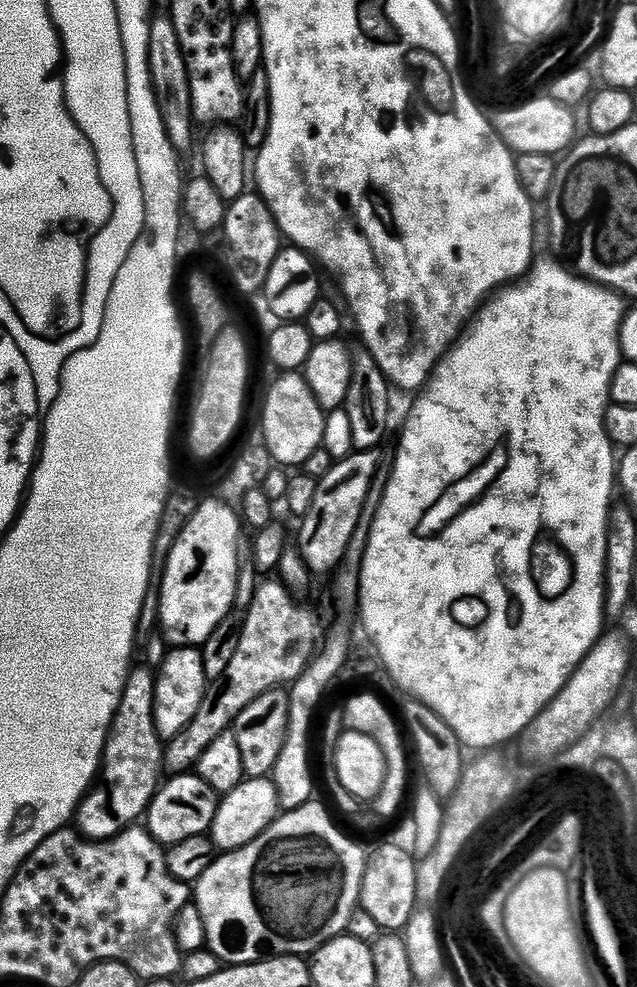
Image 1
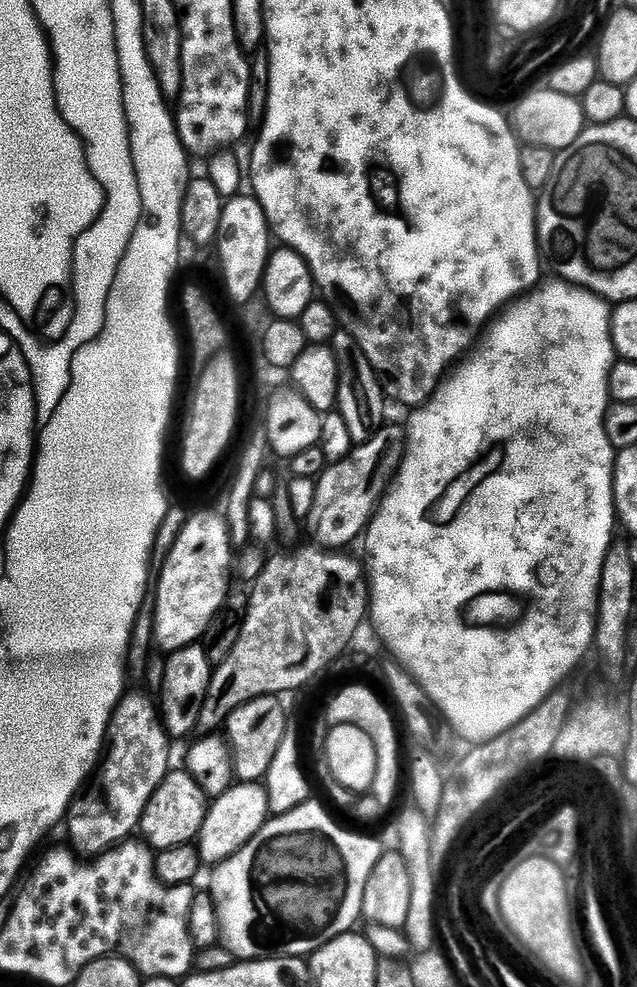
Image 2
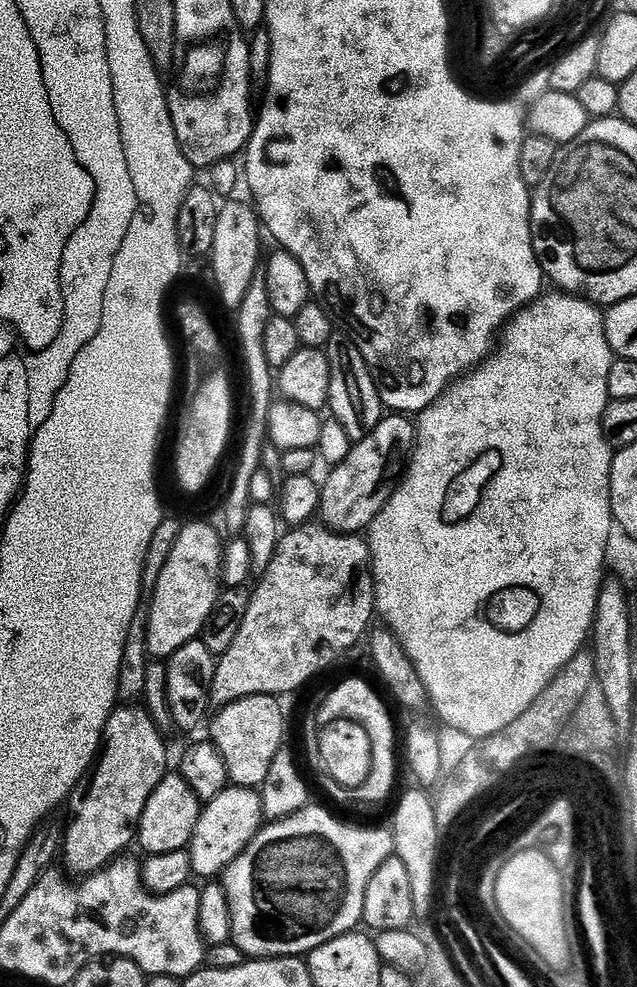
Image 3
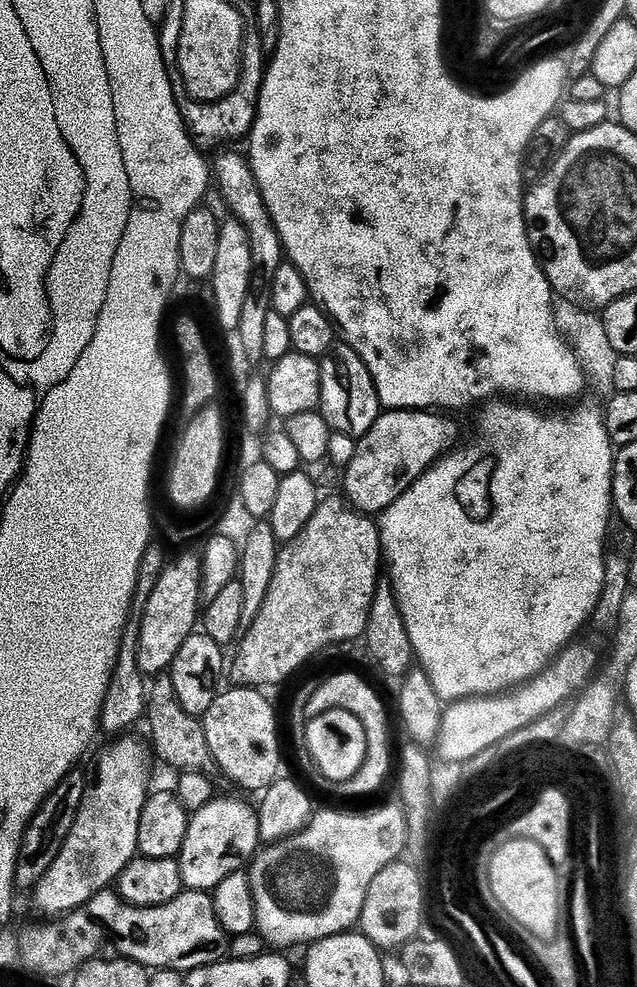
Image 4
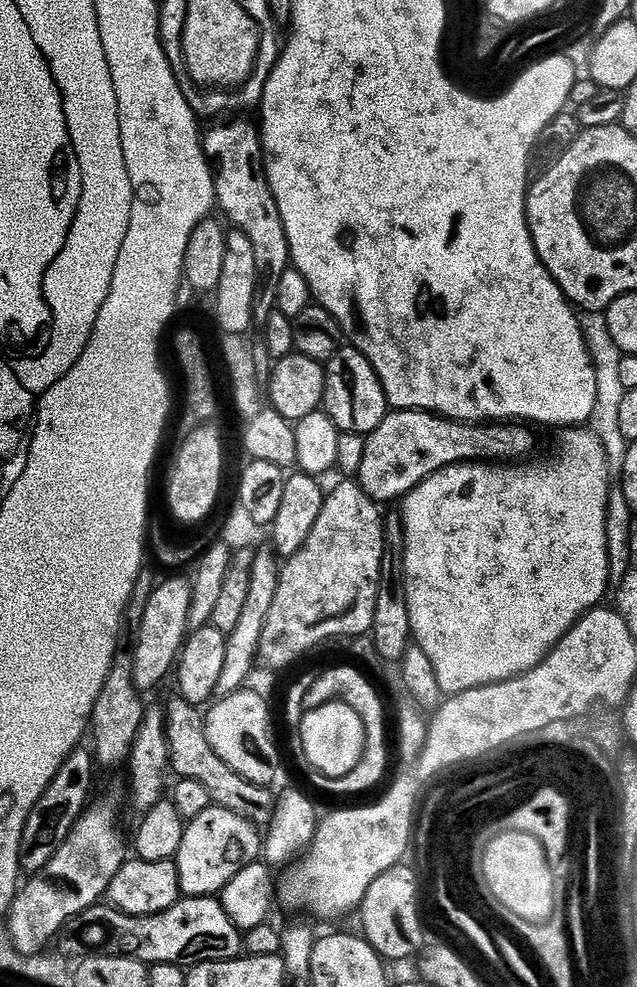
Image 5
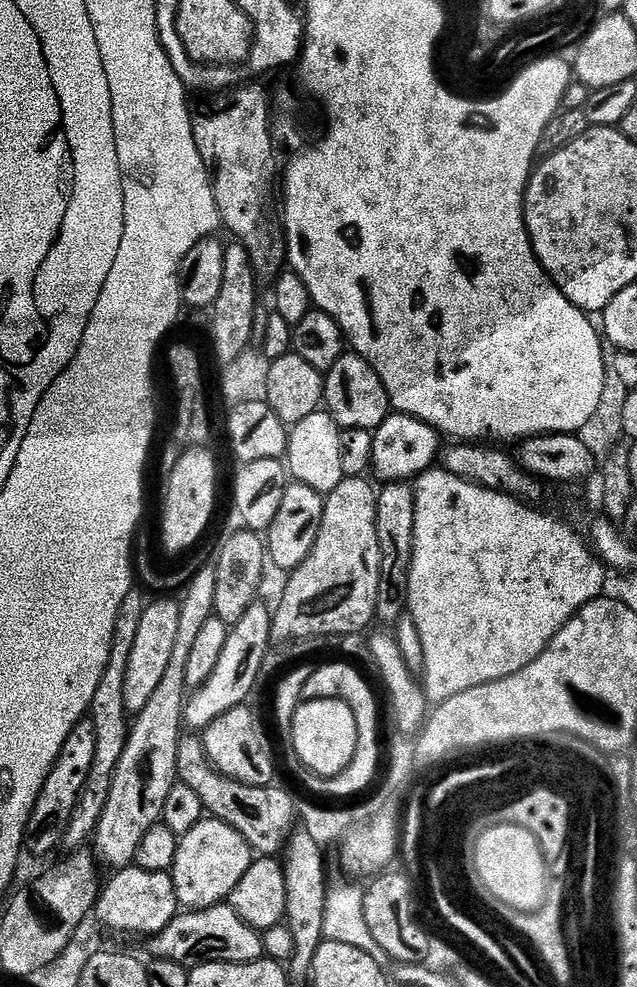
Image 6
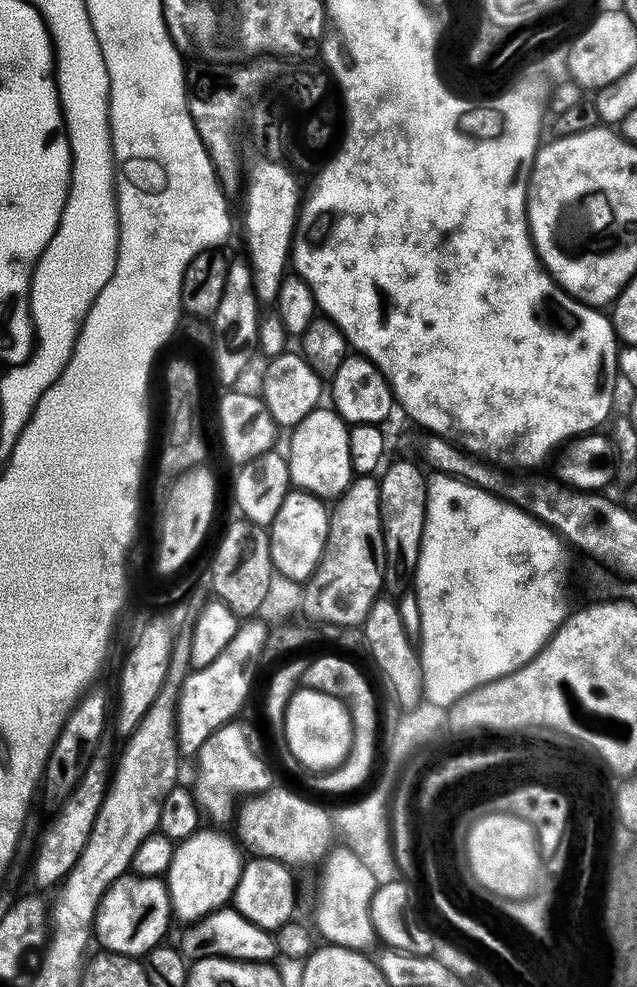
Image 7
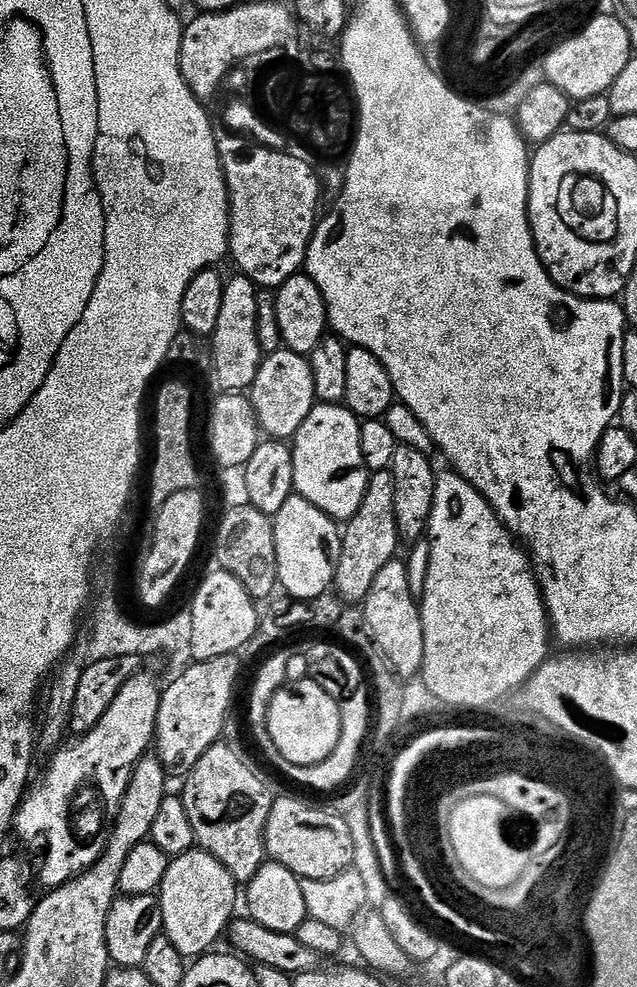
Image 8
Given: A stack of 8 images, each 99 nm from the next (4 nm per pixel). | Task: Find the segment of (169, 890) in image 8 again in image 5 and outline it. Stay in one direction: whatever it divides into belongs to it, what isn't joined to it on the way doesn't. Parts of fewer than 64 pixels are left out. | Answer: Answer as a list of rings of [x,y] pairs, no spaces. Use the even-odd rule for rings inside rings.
[[[207,808],[198,818],[187,821],[182,846],[176,855],[176,869],[180,875],[180,891],[185,897],[211,896],[224,888],[248,864],[255,864],[262,856],[262,836],[257,825],[225,808]]]

